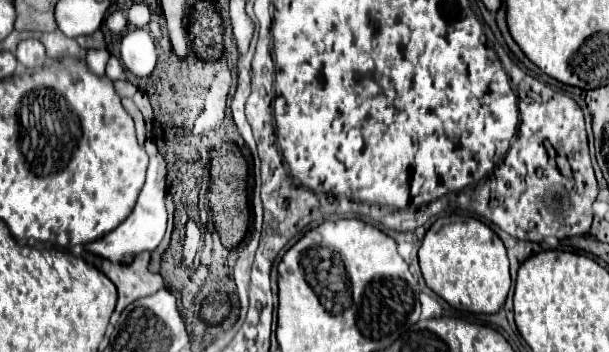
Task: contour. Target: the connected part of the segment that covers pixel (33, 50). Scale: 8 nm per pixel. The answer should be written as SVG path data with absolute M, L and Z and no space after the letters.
M28 38L28 40L22 40L22 42L18 44L16 58L18 58L18 62L24 64L26 68L38 70L38 68L42 68L44 62L46 62L46 52L44 52L42 42L38 42L38 40L34 40L34 38Z

